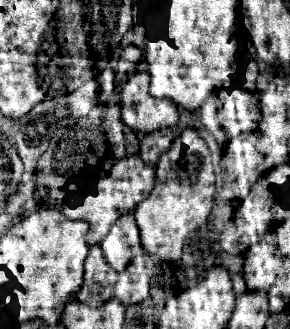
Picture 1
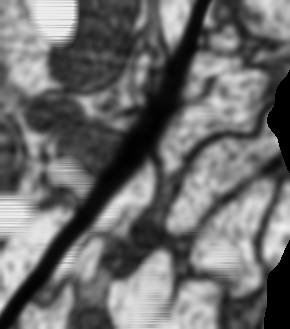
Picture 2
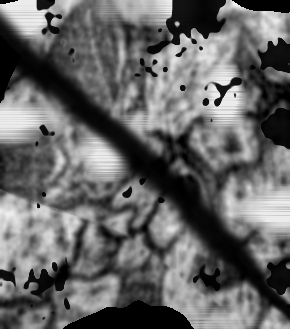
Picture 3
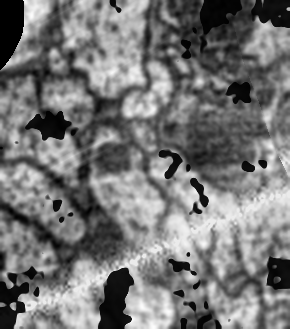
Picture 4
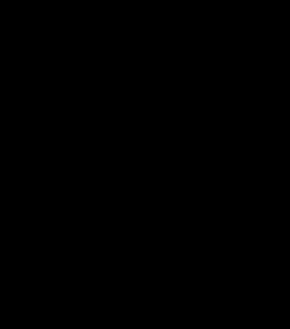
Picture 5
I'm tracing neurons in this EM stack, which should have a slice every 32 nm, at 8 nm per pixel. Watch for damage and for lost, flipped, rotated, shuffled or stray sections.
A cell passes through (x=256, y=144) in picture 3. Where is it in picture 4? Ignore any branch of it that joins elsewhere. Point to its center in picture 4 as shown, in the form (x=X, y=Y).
(x=73, y=104)

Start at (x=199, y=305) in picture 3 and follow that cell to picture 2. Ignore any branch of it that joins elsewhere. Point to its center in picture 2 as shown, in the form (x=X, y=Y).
(x=129, y=303)

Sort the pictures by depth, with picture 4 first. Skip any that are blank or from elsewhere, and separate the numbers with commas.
4, 2, 1, 3

